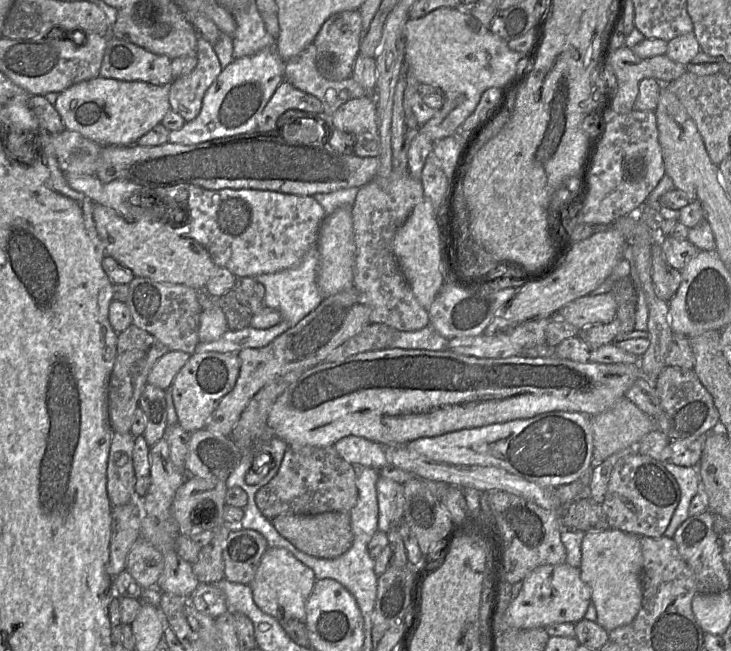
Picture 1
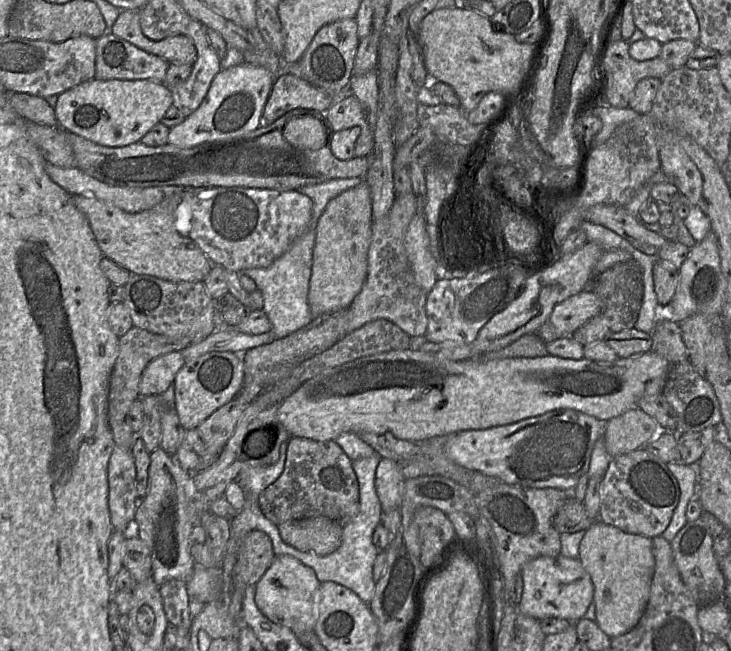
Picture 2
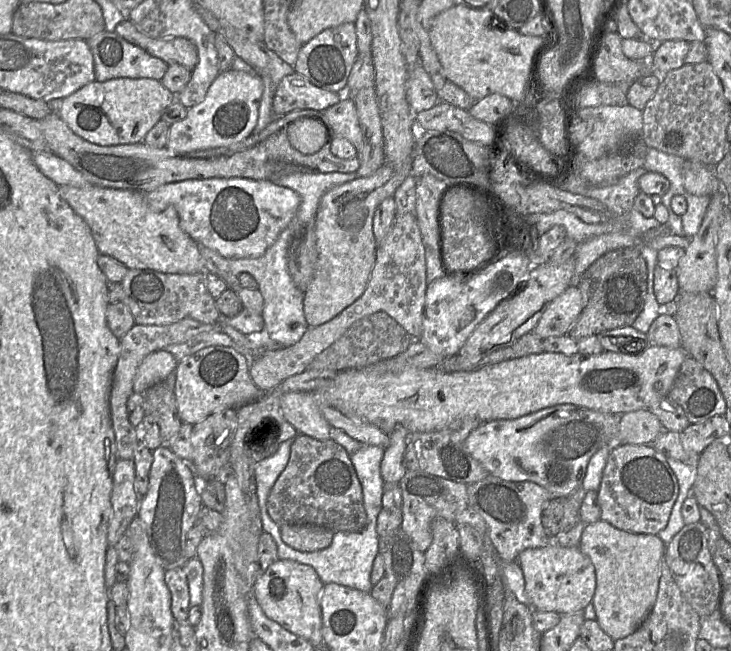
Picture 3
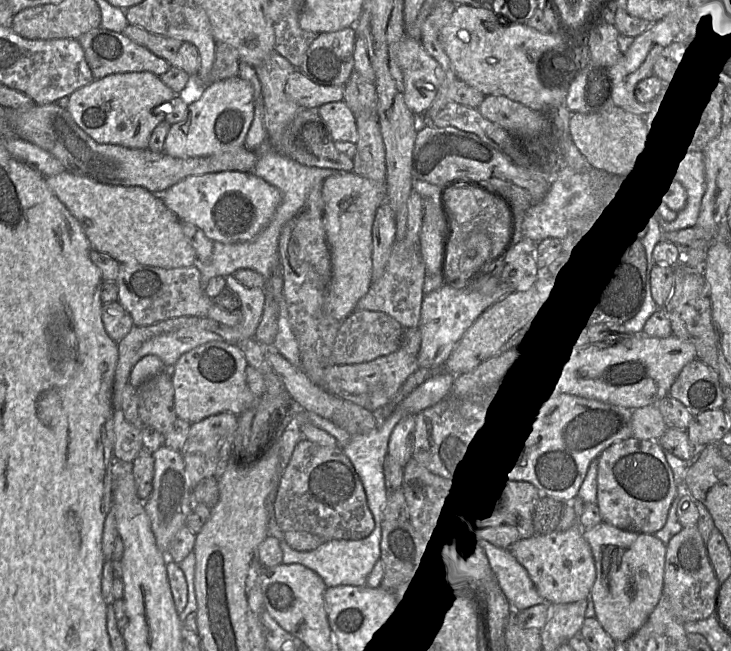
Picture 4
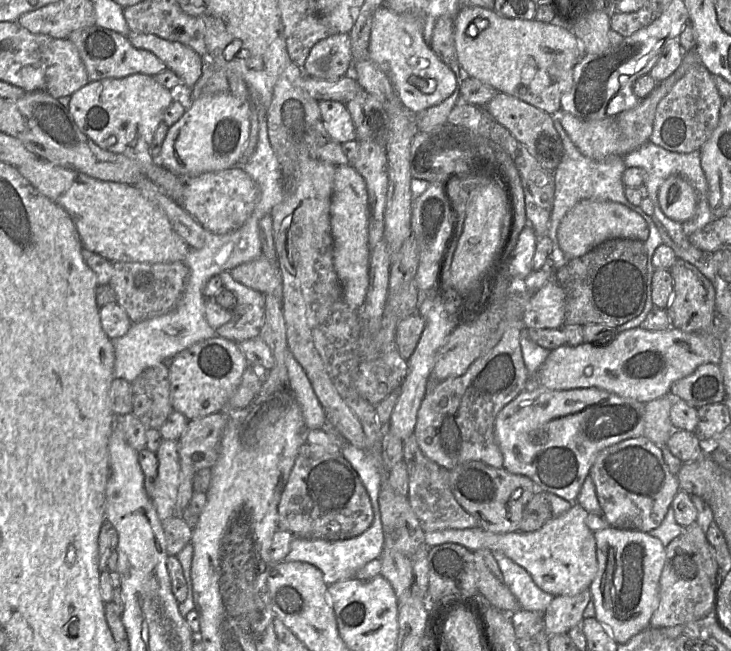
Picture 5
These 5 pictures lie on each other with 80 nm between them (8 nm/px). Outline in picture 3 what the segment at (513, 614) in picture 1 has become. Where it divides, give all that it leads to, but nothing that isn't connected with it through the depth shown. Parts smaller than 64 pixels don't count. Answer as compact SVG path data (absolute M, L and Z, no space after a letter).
M550 543L523 550L517 561L523 571L526 596L533 609L568 614L583 611L592 602L596 588L595 568L579 547Z

